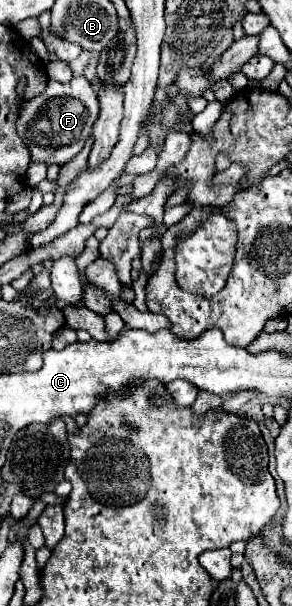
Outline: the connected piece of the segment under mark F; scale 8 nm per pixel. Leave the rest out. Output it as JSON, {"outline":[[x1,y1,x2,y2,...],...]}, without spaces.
{"outline":[[73,77,69,83,59,83,49,79,45,91,29,101,19,101,17,135,29,145,31,163,45,165,65,165,71,161,85,145,89,131,97,119,99,101,93,85,85,77]]}

